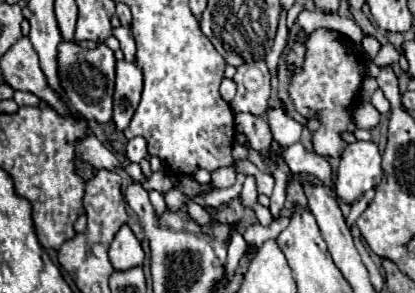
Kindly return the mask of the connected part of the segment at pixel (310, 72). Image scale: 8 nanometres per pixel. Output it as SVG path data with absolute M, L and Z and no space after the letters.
M318 28L316 32L312 32L306 42L306 62L302 66L302 72L298 72L290 78L290 88L288 88L298 114L302 114L304 118L318 118L322 122L322 126L314 132L314 150L318 154L326 154L326 156L334 156L334 158L338 158L342 154L342 148L346 146L346 142L340 138L340 134L344 130L354 132L354 124L350 122L350 118L352 118L352 108L358 104L358 90L362 84L362 68L364 68L364 64L350 52L348 44L344 44L338 38L340 36L336 32L326 30L326 28Z

